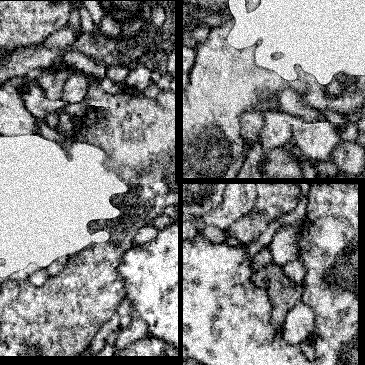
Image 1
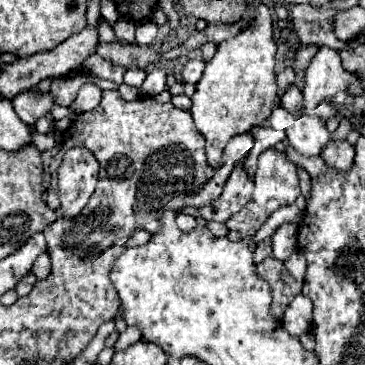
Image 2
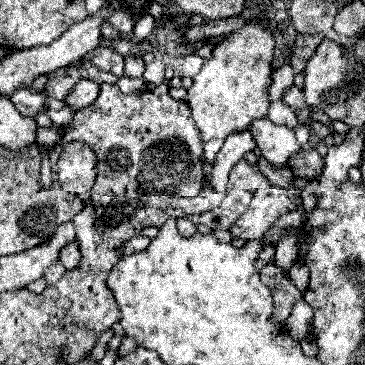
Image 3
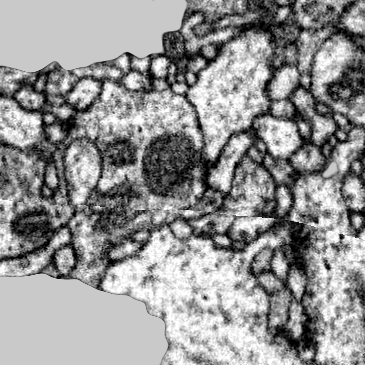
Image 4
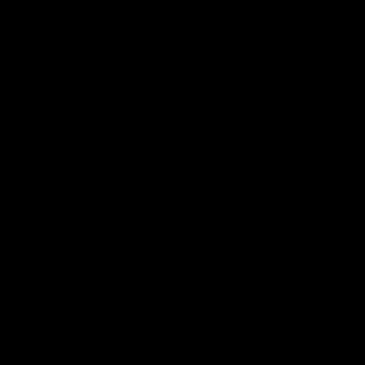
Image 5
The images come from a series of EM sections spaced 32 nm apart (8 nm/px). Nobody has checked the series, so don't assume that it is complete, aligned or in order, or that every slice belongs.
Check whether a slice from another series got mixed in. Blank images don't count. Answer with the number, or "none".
none

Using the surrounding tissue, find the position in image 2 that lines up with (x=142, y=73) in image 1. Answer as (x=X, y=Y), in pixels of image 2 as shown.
(x=158, y=79)

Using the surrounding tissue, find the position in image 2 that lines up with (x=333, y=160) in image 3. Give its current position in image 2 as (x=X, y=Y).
(x=362, y=149)

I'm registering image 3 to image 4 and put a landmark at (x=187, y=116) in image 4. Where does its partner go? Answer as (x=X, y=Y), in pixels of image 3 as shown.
(x=183, y=120)

